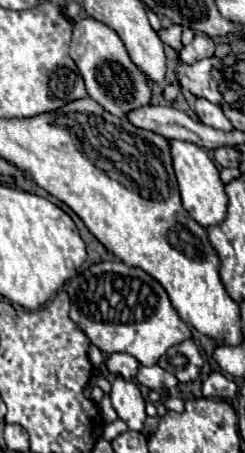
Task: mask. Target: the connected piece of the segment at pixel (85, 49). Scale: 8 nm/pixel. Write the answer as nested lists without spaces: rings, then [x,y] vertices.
[[[84,18],[76,22],[70,44],[70,58],[76,62],[86,82],[88,96],[98,102],[106,112],[118,118],[128,118],[128,112],[132,112],[132,108],[144,108],[144,104],[150,104],[150,80],[130,60],[120,36],[106,24],[94,18]]]

